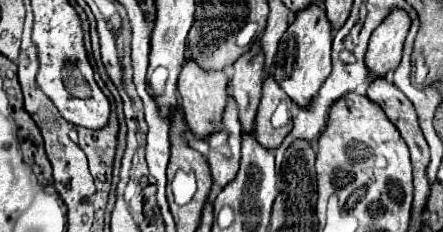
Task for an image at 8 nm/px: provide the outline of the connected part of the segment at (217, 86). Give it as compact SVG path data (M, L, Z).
M187 57L185 65L181 69L181 75L179 75L177 89L179 89L185 121L193 133L205 137L215 131L215 127L221 121L221 113L223 113L223 107L227 101L227 85L229 85L229 77L223 71L203 69L201 65L197 65L197 61L193 57Z

